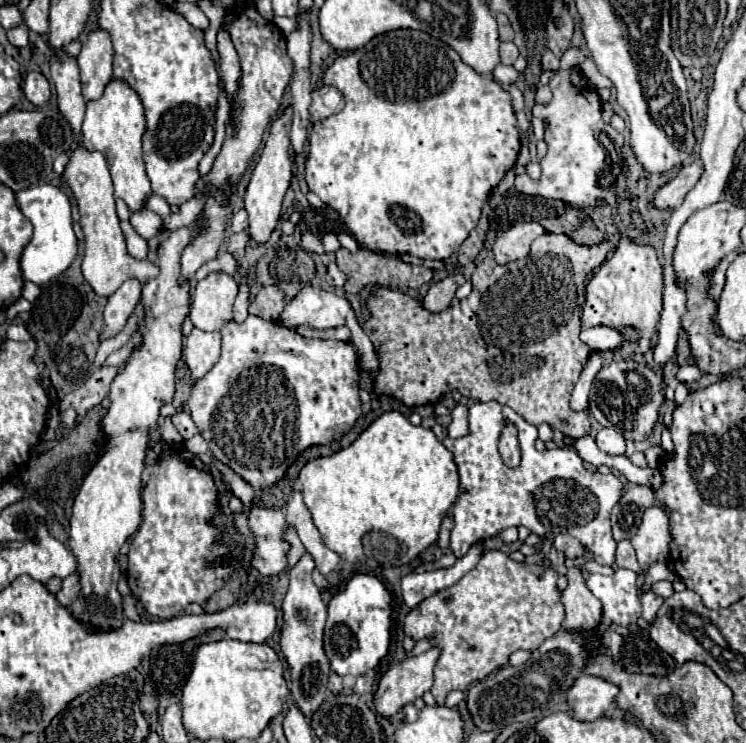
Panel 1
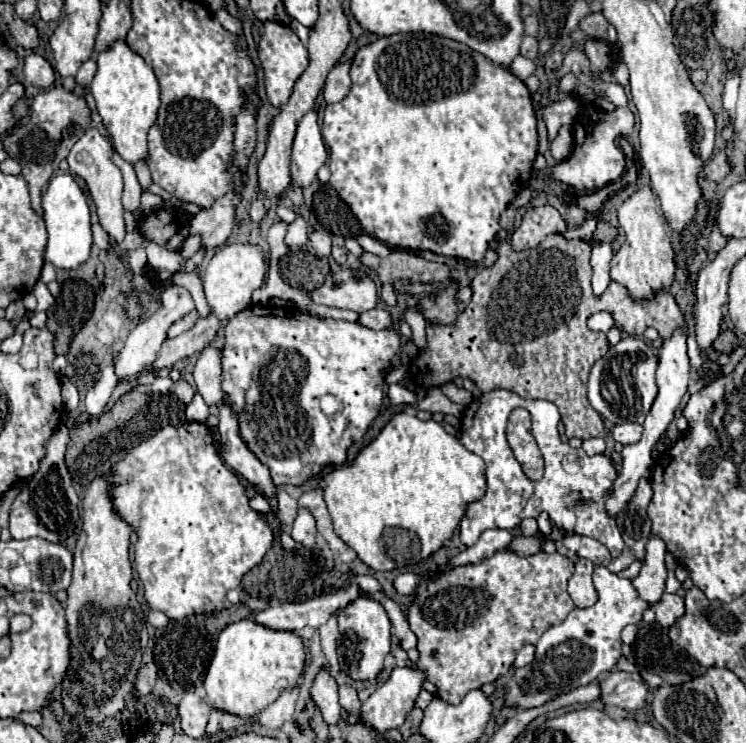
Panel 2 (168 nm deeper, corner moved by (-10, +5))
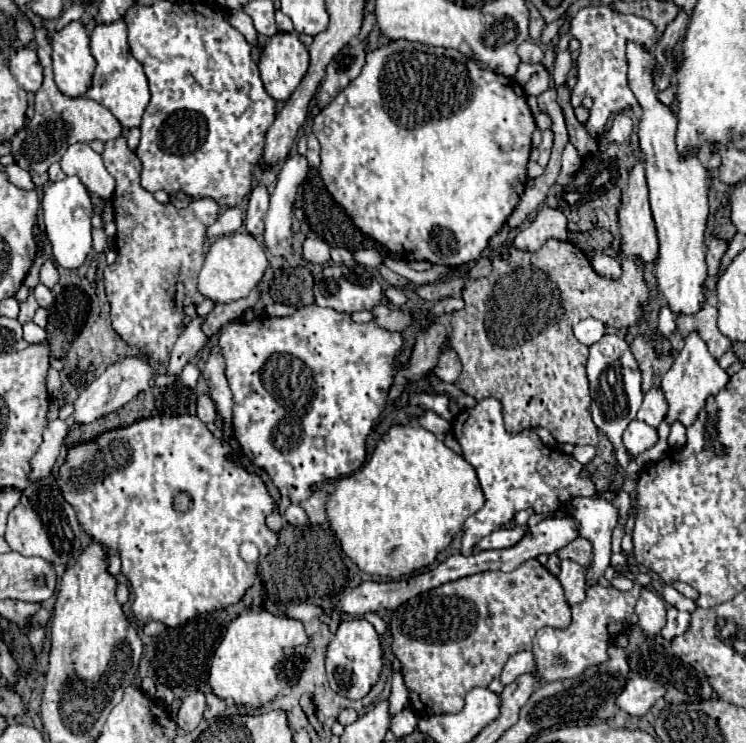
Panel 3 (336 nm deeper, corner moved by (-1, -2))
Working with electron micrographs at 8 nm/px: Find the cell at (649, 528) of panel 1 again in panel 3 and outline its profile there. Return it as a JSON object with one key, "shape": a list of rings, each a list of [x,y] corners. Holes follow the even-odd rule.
{"shape":[[[641,586],[641,596],[635,606],[635,614],[639,616],[639,626],[647,636],[659,634],[665,626],[665,600],[659,592],[647,590]]]}

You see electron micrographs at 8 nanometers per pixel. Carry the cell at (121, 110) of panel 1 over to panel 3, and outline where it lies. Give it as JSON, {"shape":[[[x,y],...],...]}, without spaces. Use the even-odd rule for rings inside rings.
{"shape":[[[119,20],[107,26],[95,26],[91,32],[91,54],[97,62],[97,68],[85,96],[103,104],[121,122],[123,130],[141,126],[141,116],[149,104],[149,84],[143,66],[129,52],[125,22]]]}

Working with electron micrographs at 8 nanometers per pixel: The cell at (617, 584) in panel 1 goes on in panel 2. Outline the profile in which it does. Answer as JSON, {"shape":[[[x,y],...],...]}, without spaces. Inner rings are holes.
{"shape":[[[602,565],[594,569],[594,587],[598,589],[598,601],[588,609],[576,607],[560,625],[548,627],[540,637],[540,649],[534,663],[514,671],[504,695],[504,703],[508,707],[540,707],[546,701],[572,691],[574,687],[592,683],[614,669],[622,655],[620,631],[630,623],[642,621],[642,611],[648,607],[648,603],[638,595],[630,579],[618,577]]]}

